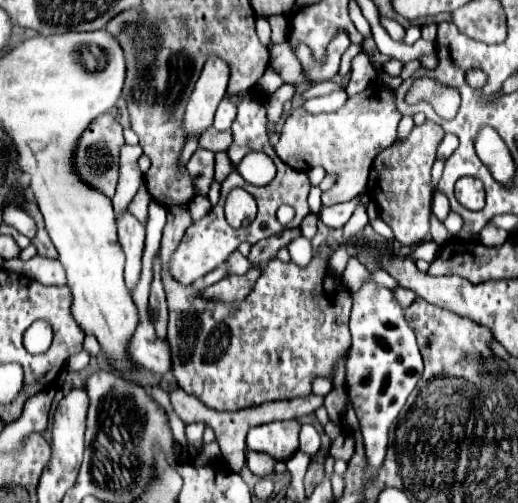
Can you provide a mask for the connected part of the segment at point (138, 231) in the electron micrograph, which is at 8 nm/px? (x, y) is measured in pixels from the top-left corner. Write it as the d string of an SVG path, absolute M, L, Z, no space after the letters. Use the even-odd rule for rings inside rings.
M124 212L118 222L118 240L126 254L126 270L124 270L126 288L132 290L140 280L140 260L144 252L144 226L140 226L140 222L136 222L136 218L132 218L132 214L128 212Z

